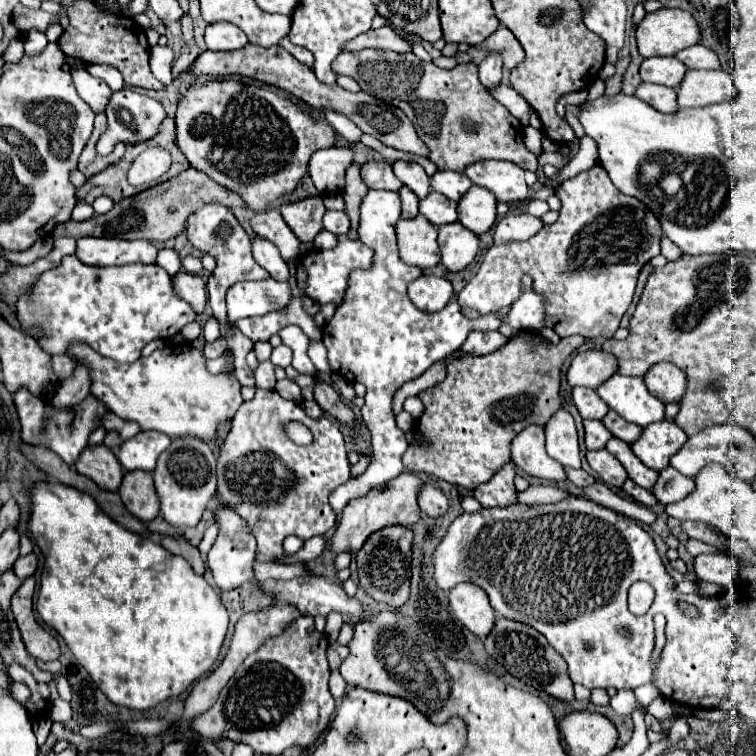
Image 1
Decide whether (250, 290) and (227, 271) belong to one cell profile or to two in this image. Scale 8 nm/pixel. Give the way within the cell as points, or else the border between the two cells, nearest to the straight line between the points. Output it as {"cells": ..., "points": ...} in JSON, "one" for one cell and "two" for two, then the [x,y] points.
{"cells":"two","points":[[233,325],[229,322],[229,318],[227,315],[227,291],[233,285],[235,285],[235,283],[240,283],[243,281],[260,281],[270,278]]}

